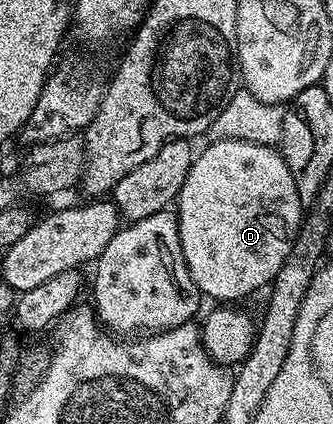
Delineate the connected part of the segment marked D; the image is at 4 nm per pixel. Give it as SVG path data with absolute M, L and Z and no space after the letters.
M217 140L208 143L207 146L208 148L200 156L198 153L194 157L189 174L185 178L185 186L181 186L179 191L177 219L181 250L189 266L189 274L204 297L212 296L215 302L239 302L235 300L243 300L246 296L253 295L258 288L266 289L274 280L277 270L281 270L281 262L289 258L289 250L293 246L296 234L299 233L299 225L305 215L305 205L299 201L295 179L285 162L282 151L276 150L272 145L259 145L253 141Z

